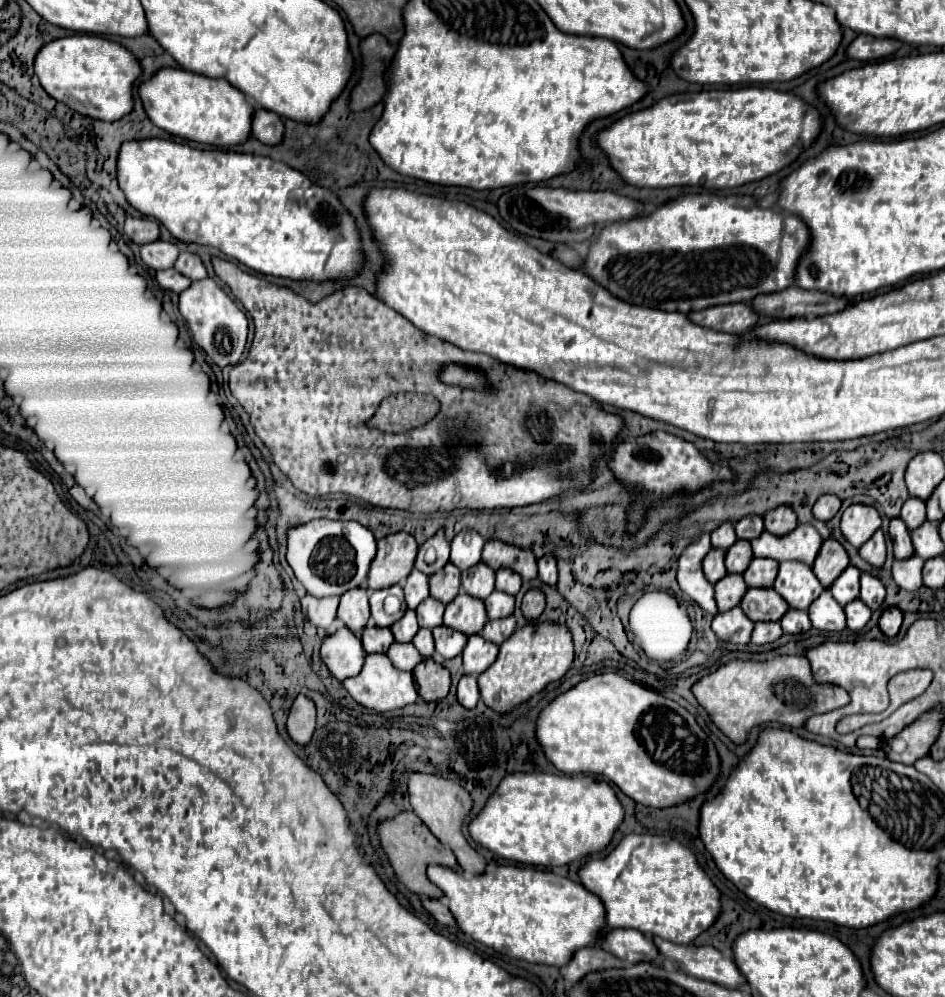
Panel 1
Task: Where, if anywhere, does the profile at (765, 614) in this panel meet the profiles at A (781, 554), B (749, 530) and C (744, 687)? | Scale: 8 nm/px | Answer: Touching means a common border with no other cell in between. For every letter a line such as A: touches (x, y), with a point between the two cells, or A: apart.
A: apart
B: apart
C: apart

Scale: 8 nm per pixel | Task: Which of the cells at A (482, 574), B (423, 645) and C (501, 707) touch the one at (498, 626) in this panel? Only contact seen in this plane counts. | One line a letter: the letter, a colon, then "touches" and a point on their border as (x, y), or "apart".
A: apart
B: apart
C: touches (507, 638)

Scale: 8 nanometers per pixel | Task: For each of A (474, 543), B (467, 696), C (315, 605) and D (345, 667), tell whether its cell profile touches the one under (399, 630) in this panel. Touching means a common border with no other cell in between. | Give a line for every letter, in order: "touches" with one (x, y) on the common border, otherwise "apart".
A: apart
B: apart
C: apart
D: apart

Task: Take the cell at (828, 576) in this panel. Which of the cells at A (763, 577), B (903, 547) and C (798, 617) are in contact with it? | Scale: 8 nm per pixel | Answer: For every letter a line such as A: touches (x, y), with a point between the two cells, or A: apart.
A: apart
B: apart
C: apart

